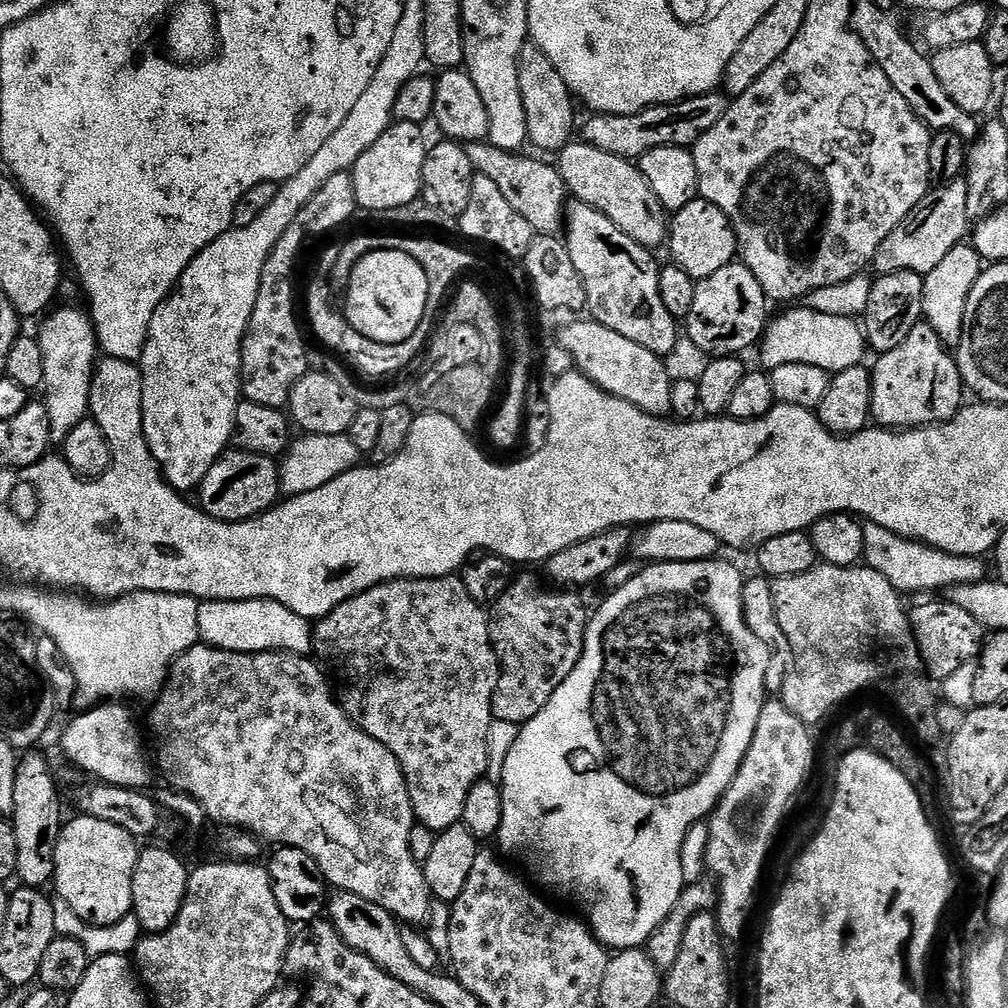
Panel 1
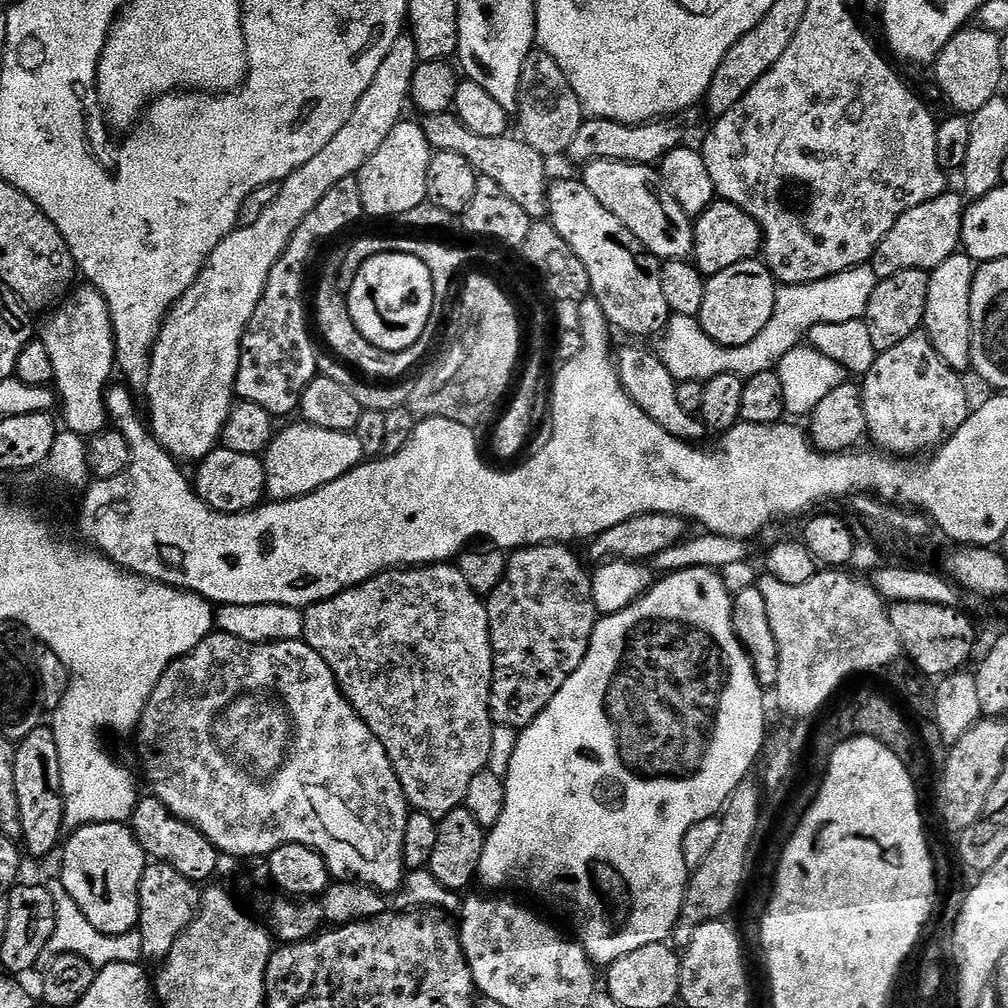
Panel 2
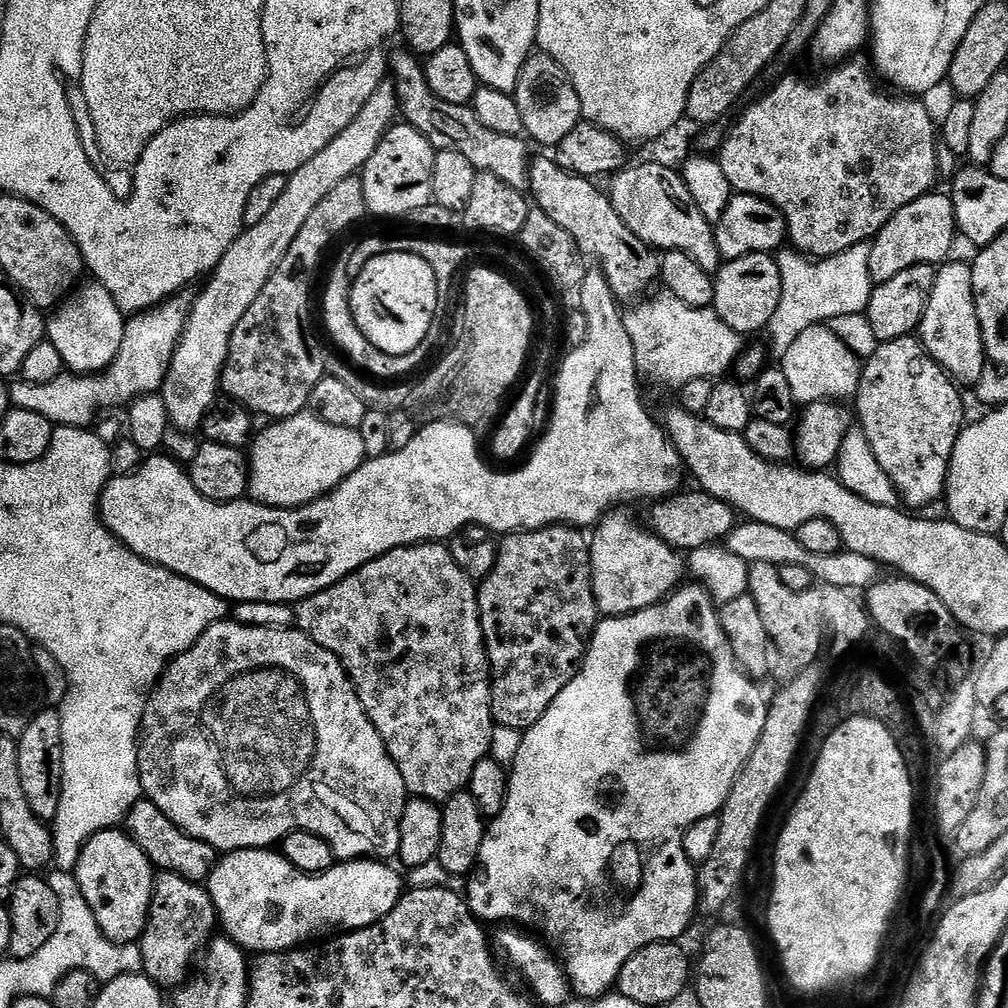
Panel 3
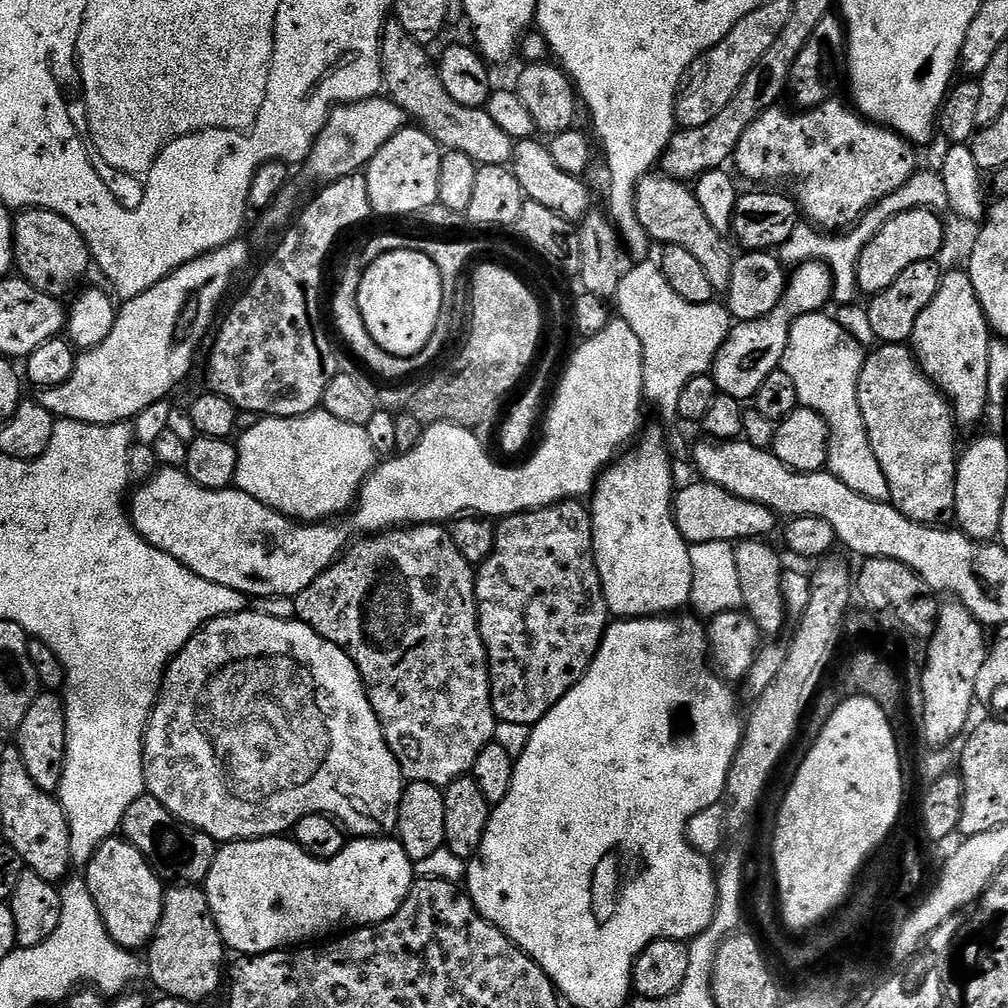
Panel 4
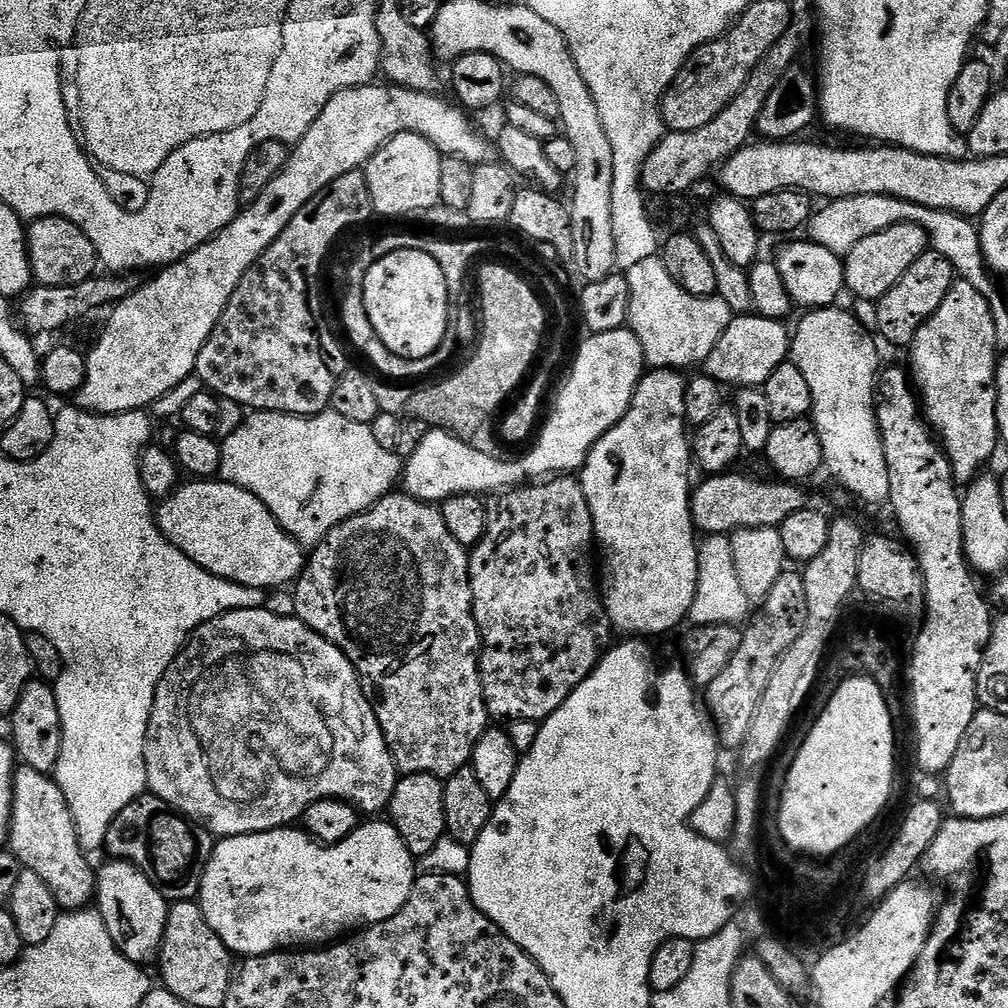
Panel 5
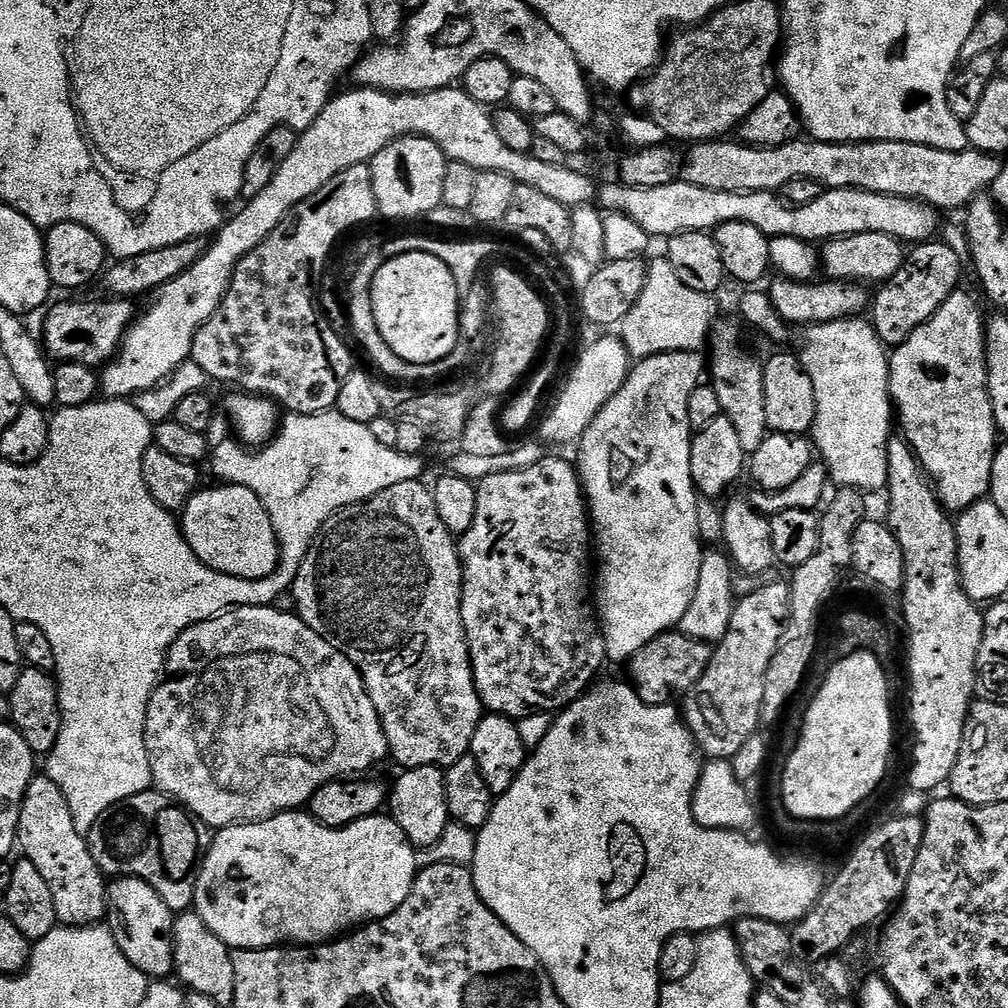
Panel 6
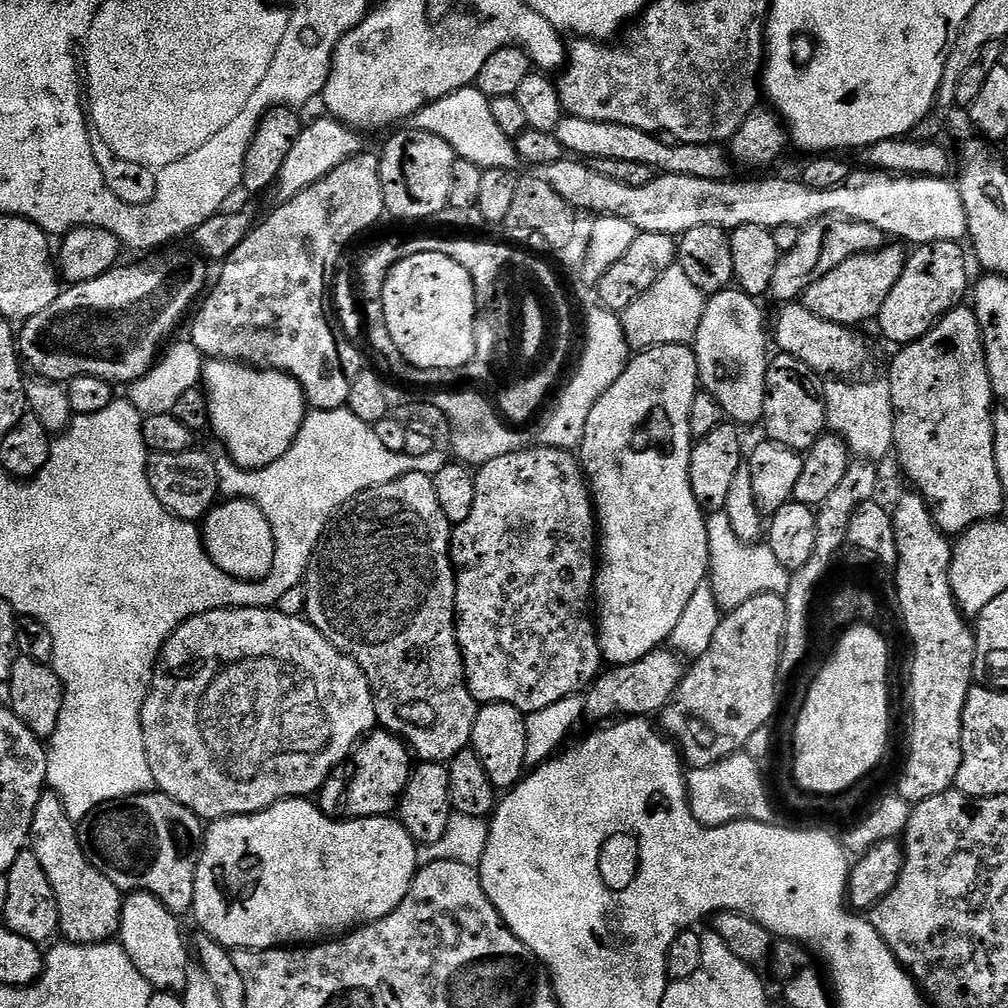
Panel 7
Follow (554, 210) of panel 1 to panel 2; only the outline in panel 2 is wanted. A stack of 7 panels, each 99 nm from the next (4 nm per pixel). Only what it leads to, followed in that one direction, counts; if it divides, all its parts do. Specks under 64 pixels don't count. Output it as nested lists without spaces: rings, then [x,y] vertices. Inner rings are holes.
[[[451,111],[425,115],[422,123],[426,138],[435,151],[462,154],[462,158],[476,167],[479,175],[494,178],[494,182],[498,182],[498,186],[502,186],[502,190],[506,190],[506,194],[510,194],[510,198],[514,198],[514,202],[518,202],[518,206],[522,206],[522,210],[526,210],[533,221],[547,217],[550,175],[544,169],[545,156],[538,154],[534,146],[512,134],[482,138],[471,132]]]

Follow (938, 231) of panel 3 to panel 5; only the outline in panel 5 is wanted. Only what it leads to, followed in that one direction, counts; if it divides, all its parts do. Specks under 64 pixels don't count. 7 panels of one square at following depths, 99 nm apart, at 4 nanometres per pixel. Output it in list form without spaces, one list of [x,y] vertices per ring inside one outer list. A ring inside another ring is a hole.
[[[891,224],[888,228],[878,230],[862,238],[843,257],[844,282],[847,291],[852,291],[855,299],[868,299],[879,302],[884,295],[918,262],[923,252],[929,251],[928,232],[921,224]]]

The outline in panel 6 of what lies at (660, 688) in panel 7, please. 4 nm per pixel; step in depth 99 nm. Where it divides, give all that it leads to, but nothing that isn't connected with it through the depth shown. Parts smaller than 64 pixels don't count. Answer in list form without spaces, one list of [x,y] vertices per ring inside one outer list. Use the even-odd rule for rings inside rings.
[[[678,630],[664,632],[658,638],[646,642],[638,654],[630,661],[632,667],[631,683],[634,685],[638,698],[650,706],[667,704],[673,699],[675,692],[687,694],[706,674],[706,666],[710,666],[713,645],[704,640],[695,640]]]

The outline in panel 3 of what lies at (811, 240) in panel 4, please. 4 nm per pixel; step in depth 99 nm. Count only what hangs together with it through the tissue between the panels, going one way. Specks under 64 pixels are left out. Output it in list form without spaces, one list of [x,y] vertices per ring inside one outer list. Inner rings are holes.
[[[862,243],[837,256],[820,258],[815,262],[792,248],[784,248],[777,253],[782,290],[778,307],[766,329],[776,353],[782,354],[788,350],[802,330],[810,330],[816,324],[827,325],[843,315],[867,313],[874,287],[868,273],[868,250],[869,245]]]

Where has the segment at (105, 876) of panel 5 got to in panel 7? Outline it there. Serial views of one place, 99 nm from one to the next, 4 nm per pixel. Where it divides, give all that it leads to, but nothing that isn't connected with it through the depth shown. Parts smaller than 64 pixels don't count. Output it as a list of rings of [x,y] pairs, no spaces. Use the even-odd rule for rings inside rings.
[[[134,892],[124,896],[118,942],[126,950],[138,974],[150,982],[160,994],[183,993],[190,963],[190,944],[184,941],[181,921],[158,898],[149,892]]]

